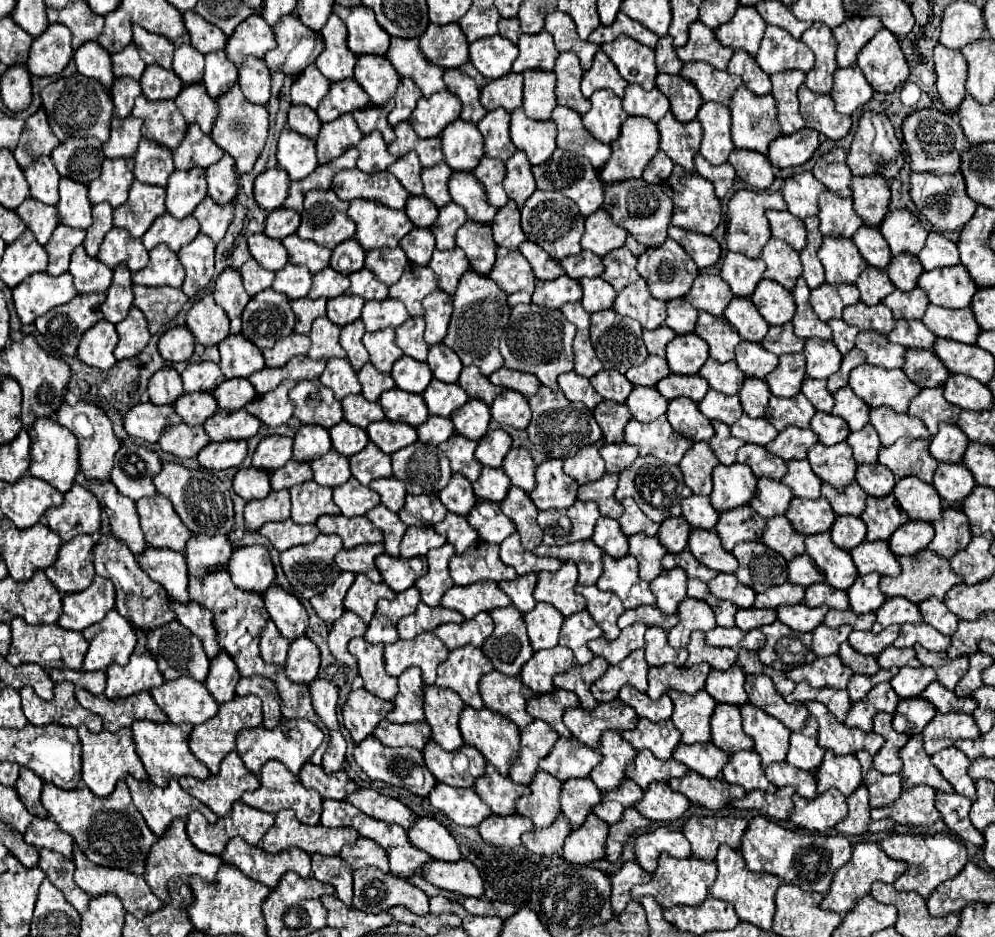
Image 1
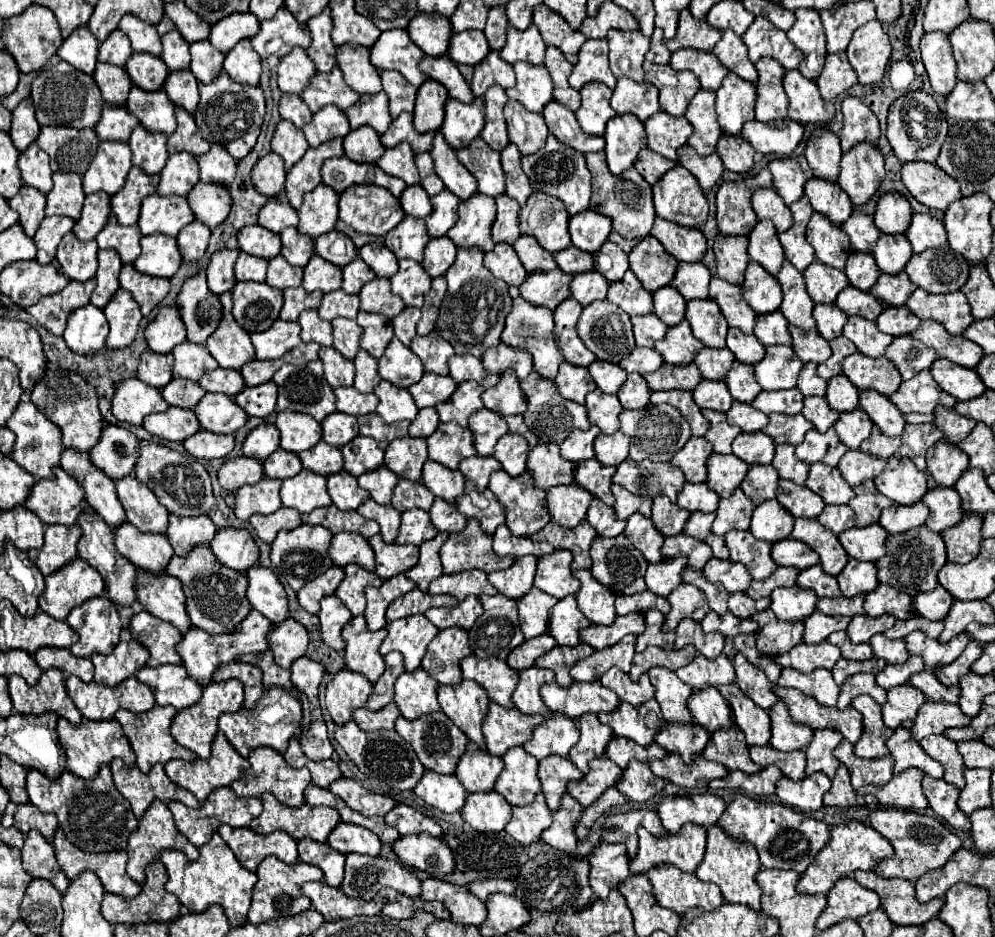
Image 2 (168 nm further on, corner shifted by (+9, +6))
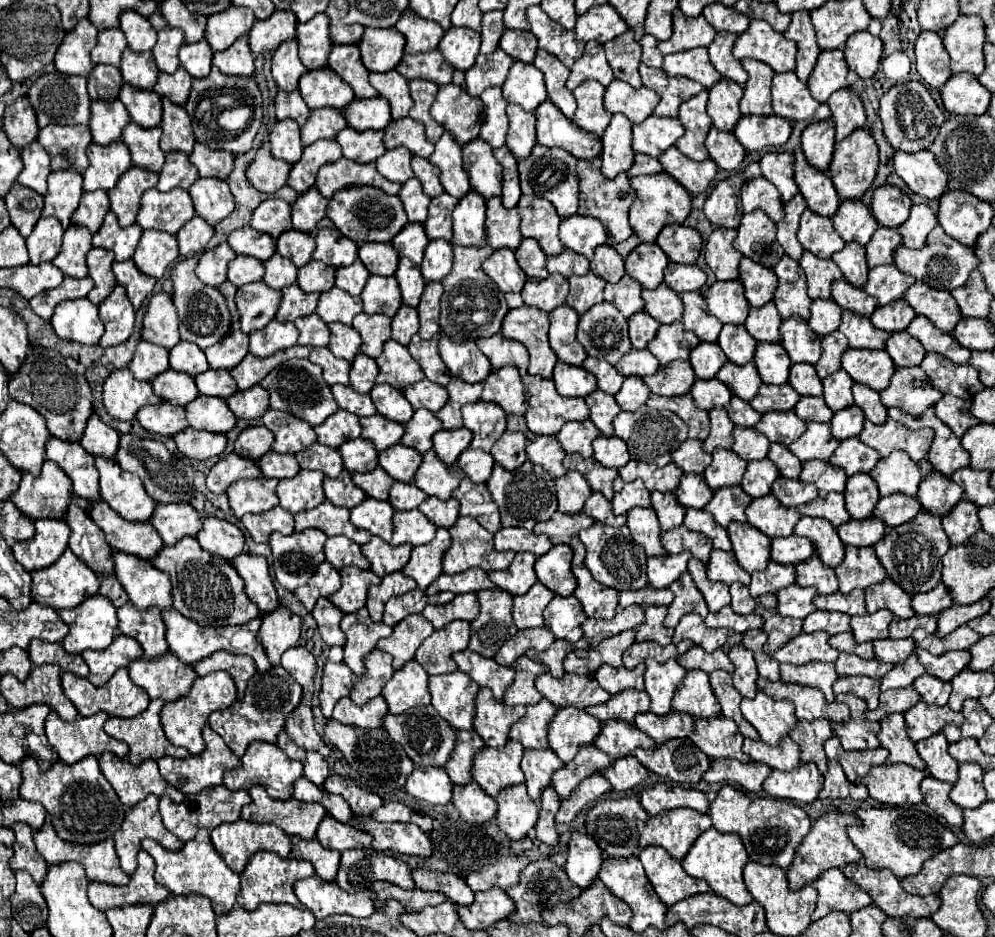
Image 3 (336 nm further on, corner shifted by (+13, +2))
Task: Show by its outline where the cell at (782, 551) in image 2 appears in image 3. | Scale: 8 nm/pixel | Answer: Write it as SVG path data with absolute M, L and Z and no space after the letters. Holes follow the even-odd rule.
M790 535L790 537L772 539L772 561L776 563L796 565L800 561L806 561L812 553L814 553L814 547L806 537Z

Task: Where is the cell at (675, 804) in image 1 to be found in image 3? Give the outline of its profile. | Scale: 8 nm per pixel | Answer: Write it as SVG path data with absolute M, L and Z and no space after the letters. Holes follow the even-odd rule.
M630 755L630 757L620 757L620 759L612 761L600 773L608 779L608 783L616 791L626 791L626 789L640 785L646 779L648 769L634 755Z

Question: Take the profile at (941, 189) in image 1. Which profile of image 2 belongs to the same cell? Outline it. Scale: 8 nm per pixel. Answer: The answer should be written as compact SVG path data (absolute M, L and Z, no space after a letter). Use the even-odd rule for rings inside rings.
M920 161L904 163L902 183L922 205L930 209L946 211L950 203L962 199L958 181L946 175L938 165L928 165Z

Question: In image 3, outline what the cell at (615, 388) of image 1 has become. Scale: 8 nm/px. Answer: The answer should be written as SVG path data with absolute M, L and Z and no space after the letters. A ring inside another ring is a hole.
M588 357L582 365L586 371L594 373L596 379L598 379L598 387L604 391L604 393L616 393L624 381L624 377L604 359L596 359L596 357Z

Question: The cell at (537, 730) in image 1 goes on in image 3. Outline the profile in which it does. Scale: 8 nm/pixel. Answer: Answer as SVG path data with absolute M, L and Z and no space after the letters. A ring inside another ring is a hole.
M480 689L474 701L474 731L484 739L488 747L504 747L508 741L508 729L512 727L512 723L524 717L526 707L508 707L502 701L496 701L490 689Z

